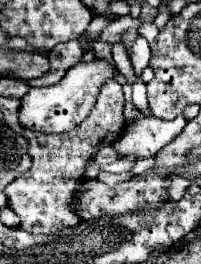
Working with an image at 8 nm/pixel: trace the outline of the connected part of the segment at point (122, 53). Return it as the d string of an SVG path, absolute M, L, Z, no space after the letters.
M111 44L111 52L113 52L113 60L119 68L119 72L133 84L135 82L135 72L133 72L133 66L131 66L131 60L127 56L127 50L123 44Z

